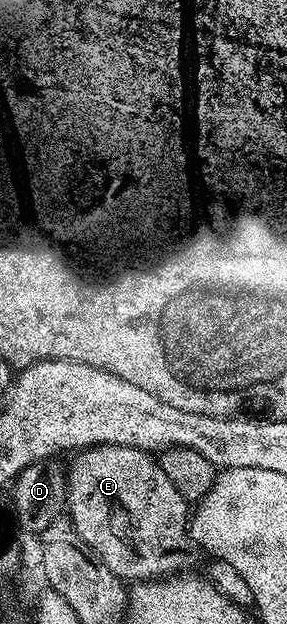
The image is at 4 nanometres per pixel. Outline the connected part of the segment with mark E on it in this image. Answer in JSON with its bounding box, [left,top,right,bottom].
[66,446,190,583]

